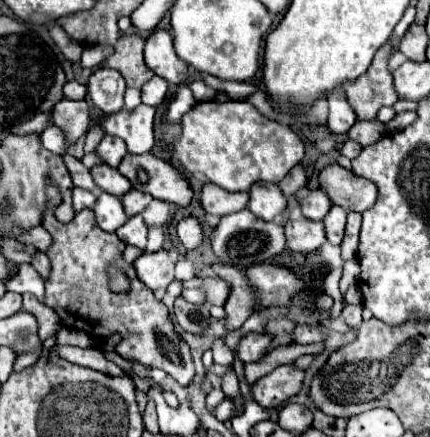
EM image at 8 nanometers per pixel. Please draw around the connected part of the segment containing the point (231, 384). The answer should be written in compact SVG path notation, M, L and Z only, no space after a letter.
M231 371L225 374L222 378L222 390L225 396L231 400L241 395L239 391L239 382L235 372Z

